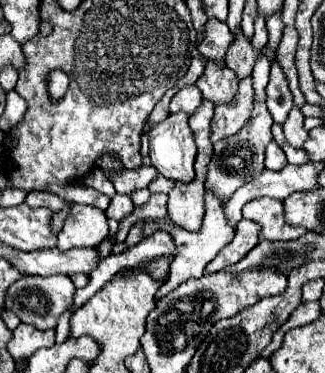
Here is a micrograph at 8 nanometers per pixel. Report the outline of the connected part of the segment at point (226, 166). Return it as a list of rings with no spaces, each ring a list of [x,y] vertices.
[[[259,55],[259,59],[255,61],[255,69],[253,69],[253,87],[255,87],[253,103],[255,103],[255,107],[253,107],[253,113],[251,113],[251,119],[247,121],[247,125],[237,135],[229,137],[229,139],[221,139],[213,145],[215,155],[209,165],[205,189],[215,193],[215,197],[219,197],[223,203],[229,201],[231,193],[235,193],[235,189],[245,185],[245,181],[251,181],[249,177],[243,177],[243,167],[245,167],[245,173],[254,175],[260,174],[265,169],[265,150],[273,140],[271,128],[274,123],[271,113],[267,111],[267,105],[265,105],[265,87],[269,81],[269,65],[271,65],[271,61],[265,55]]]

